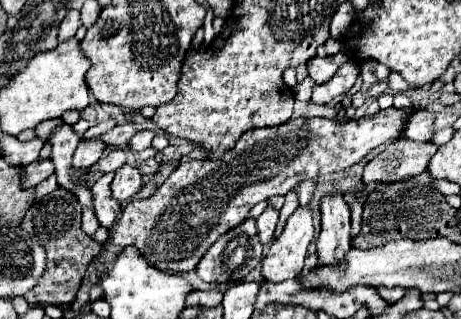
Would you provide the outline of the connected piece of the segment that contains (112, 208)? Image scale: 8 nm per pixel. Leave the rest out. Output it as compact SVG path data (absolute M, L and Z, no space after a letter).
M112 174L102 176L94 186L92 186L92 196L94 196L94 210L102 226L110 228L120 212L120 204L110 196L110 182Z

